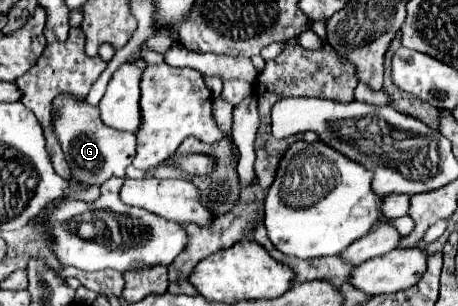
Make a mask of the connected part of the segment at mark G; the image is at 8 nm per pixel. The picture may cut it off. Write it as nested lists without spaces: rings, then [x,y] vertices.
[[[60,95],[54,99],[56,103],[56,117],[54,117],[54,129],[62,143],[62,151],[66,155],[66,161],[72,169],[72,179],[82,181],[88,185],[102,185],[106,179],[124,177],[126,167],[132,163],[136,155],[136,139],[134,133],[118,131],[114,127],[108,127],[98,117],[98,107],[88,105],[86,101],[76,101],[70,95]]]

